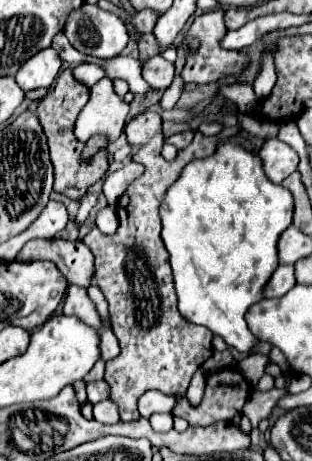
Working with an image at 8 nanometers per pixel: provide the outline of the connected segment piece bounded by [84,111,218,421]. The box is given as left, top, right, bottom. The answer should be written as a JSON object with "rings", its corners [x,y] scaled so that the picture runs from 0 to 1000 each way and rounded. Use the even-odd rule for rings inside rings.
{"rings":[[[449,241],[442,249],[429,249],[404,275],[397,289],[407,306],[449,319],[442,328],[429,328],[423,345],[455,354],[468,362],[462,380],[442,384],[436,393],[417,397],[417,406],[397,414],[397,423],[378,436],[378,479],[385,492],[365,510],[333,510],[321,501],[288,501],[269,514],[276,536],[301,549],[308,562],[308,618],[327,627],[340,653],[346,653],[346,675],[353,675],[353,701],[359,714],[385,740],[385,770],[372,770],[359,783],[340,783],[340,809],[333,822],[346,826],[359,852],[353,866],[378,879],[385,887],[385,909],[391,913],[423,913],[442,909],[442,887],[436,887],[436,870],[442,861],[474,848],[474,844],[506,844],[532,857],[583,857],[596,852],[615,813],[628,809],[628,800],[679,770],[679,722],[654,709],[615,705],[609,696],[590,696],[590,688],[577,688],[571,670],[564,670],[564,636],[558,636],[558,610],[551,610],[551,584],[538,570],[538,544],[526,540],[513,501],[519,501],[519,479],[513,479],[513,440],[526,432],[526,419],[538,414],[538,406],[564,393],[564,384],[577,384],[590,358],[603,358],[622,345],[654,345],[673,341],[692,319],[699,319],[699,297],[667,297],[641,284],[628,284],[622,306],[609,310],[603,323],[571,328],[571,341],[558,349],[532,349],[513,336],[519,323],[519,258],[506,245],[494,241]]]}

